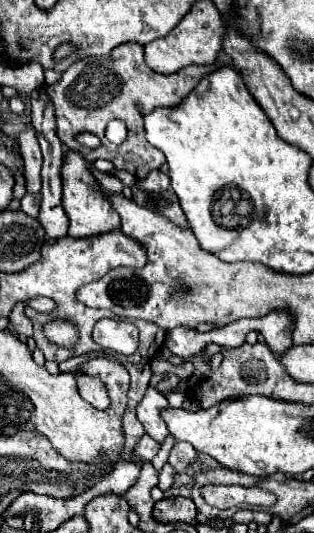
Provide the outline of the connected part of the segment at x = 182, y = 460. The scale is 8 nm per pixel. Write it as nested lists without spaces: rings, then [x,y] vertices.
[[[177,441],[177,447],[173,449],[173,455],[169,457],[169,463],[175,467],[175,471],[183,471],[185,467],[189,467],[197,457],[197,451],[185,443],[185,441]]]

